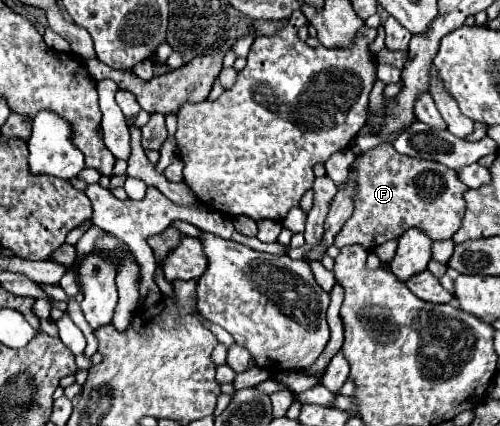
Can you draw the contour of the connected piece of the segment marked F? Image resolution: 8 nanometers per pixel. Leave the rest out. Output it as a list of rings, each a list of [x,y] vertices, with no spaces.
[[[391,145],[373,147],[363,155],[357,155],[351,165],[355,171],[359,193],[355,197],[353,215],[347,219],[343,229],[335,235],[335,247],[359,243],[367,251],[377,245],[399,239],[411,227],[423,229],[431,239],[451,239],[461,227],[465,201],[463,193],[467,187],[459,181],[457,171],[429,159],[407,157],[397,153]]]

